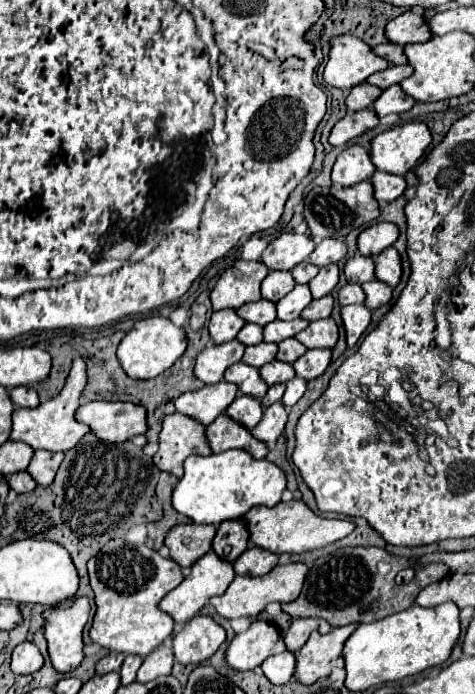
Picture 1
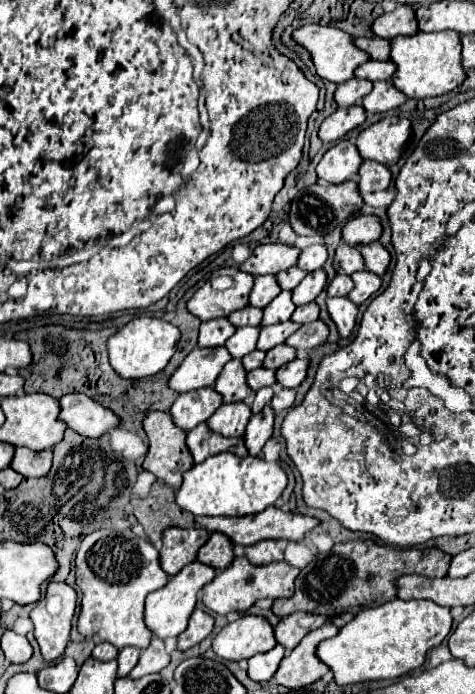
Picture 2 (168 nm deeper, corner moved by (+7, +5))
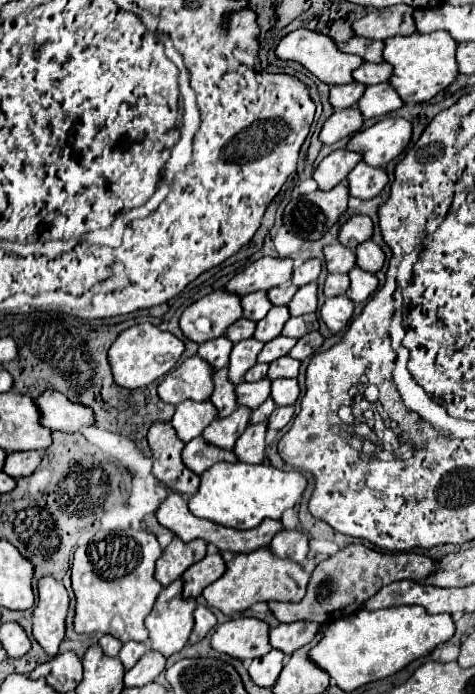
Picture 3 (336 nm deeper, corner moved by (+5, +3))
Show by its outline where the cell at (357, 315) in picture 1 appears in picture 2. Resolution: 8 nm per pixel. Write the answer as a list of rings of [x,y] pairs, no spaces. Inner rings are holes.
[[[327,298],[327,310],[337,324],[341,338],[347,338],[355,328],[357,306],[349,298]]]

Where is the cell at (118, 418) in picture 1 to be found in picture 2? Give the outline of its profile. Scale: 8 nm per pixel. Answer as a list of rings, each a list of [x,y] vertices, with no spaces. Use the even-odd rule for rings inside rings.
[[[65,394],[61,398],[59,418],[71,430],[89,438],[101,438],[105,432],[121,424],[117,414],[109,412],[109,408],[101,408],[101,404],[85,394]]]

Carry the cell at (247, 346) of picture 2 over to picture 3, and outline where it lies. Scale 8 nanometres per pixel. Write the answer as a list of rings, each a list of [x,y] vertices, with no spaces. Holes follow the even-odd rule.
[[[249,338],[249,340],[243,340],[239,344],[233,346],[233,352],[231,352],[231,362],[229,362],[229,380],[237,386],[243,382],[243,376],[245,372],[255,366],[257,362],[257,356],[263,348],[263,342],[255,340],[255,338]]]

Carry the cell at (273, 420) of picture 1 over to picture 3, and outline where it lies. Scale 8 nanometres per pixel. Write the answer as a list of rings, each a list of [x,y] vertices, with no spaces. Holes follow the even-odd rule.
[[[251,424],[235,442],[235,456],[245,464],[261,464],[265,460],[265,432],[267,424]]]

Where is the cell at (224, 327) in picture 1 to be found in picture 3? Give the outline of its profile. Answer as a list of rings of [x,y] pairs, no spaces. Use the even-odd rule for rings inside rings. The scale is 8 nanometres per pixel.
[[[221,336],[221,338],[215,338],[215,340],[203,342],[203,344],[199,346],[199,352],[197,352],[197,354],[199,354],[207,364],[211,364],[211,368],[217,372],[217,370],[221,370],[221,368],[225,368],[225,366],[229,364],[231,348],[233,348],[233,344],[231,344],[225,336]]]

